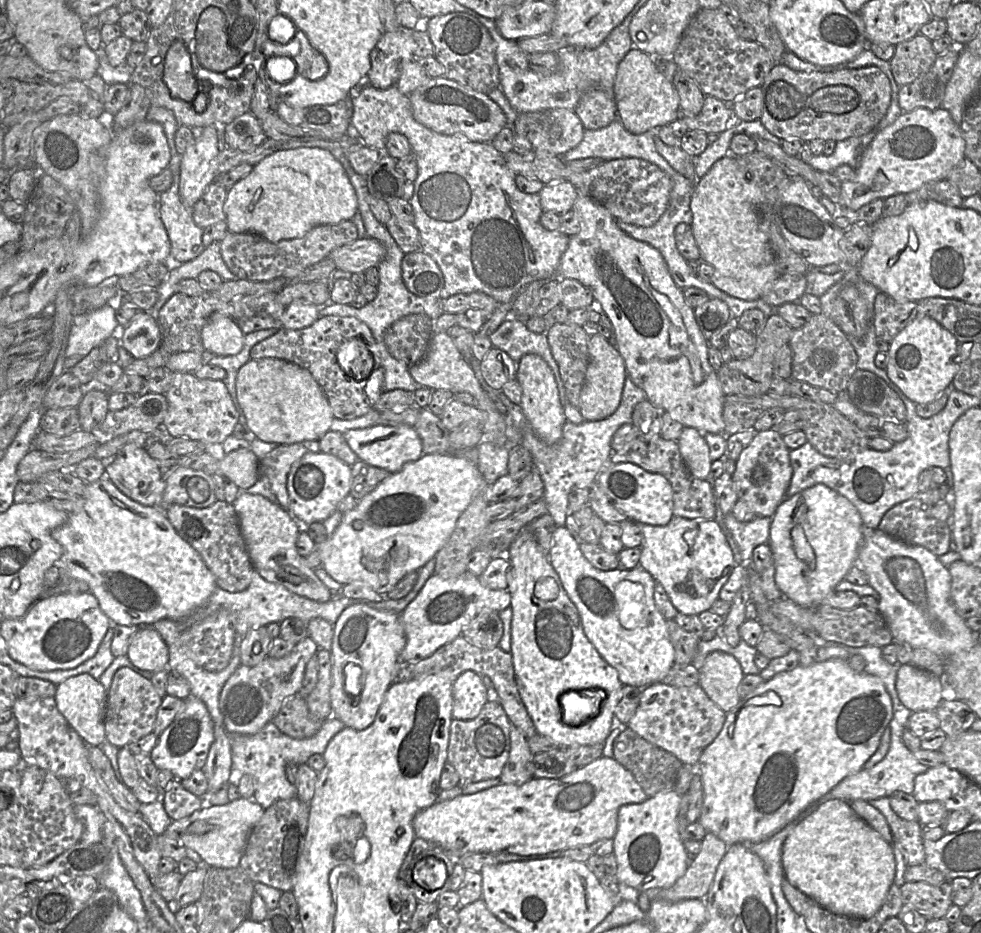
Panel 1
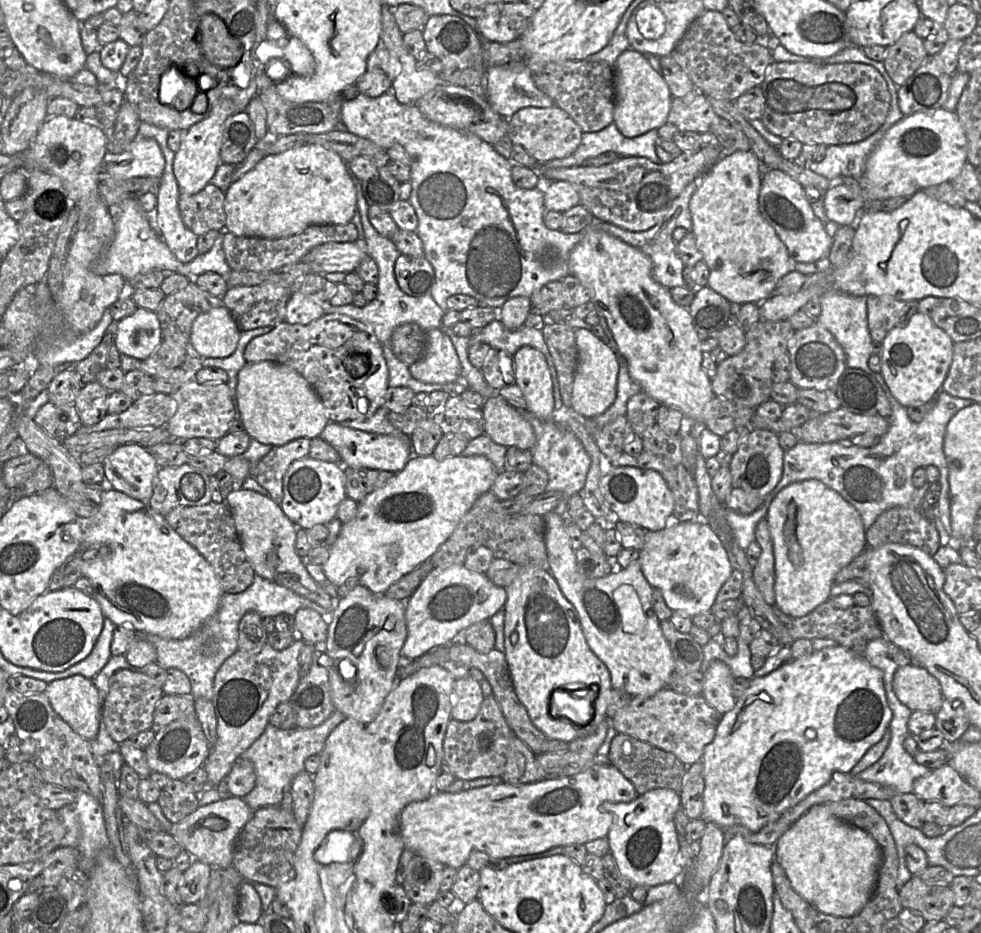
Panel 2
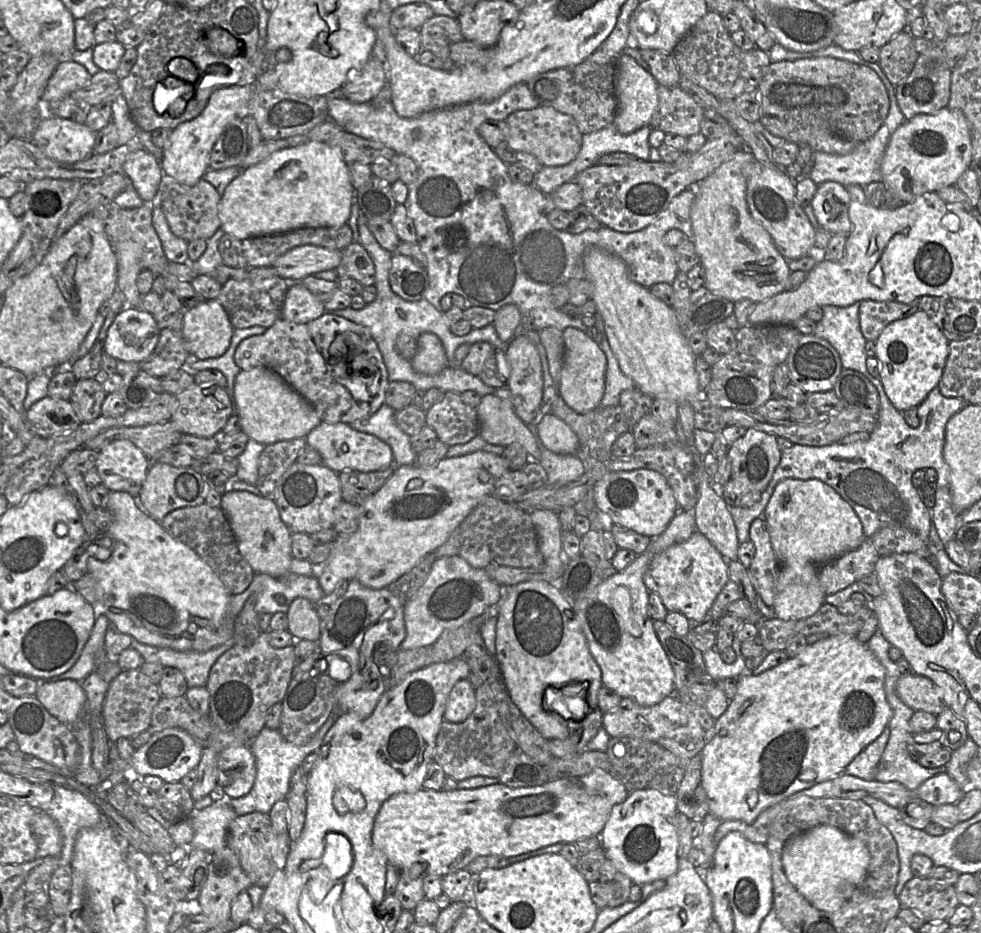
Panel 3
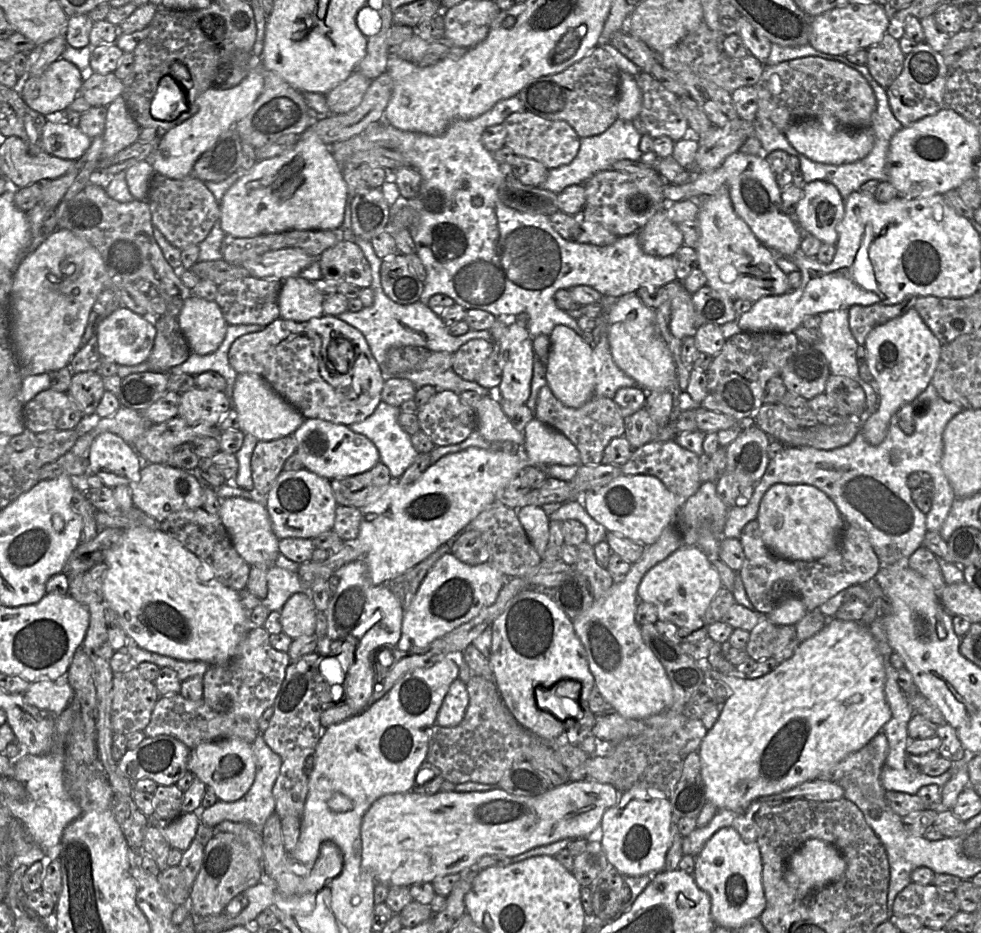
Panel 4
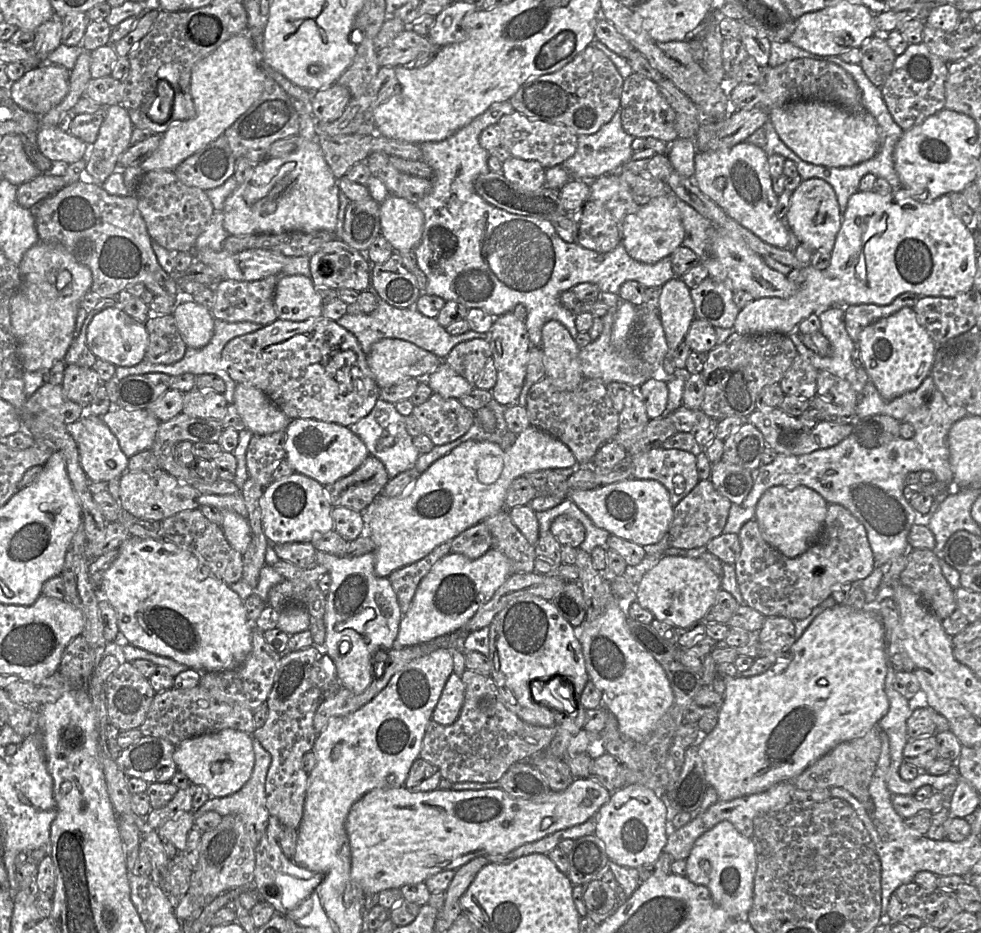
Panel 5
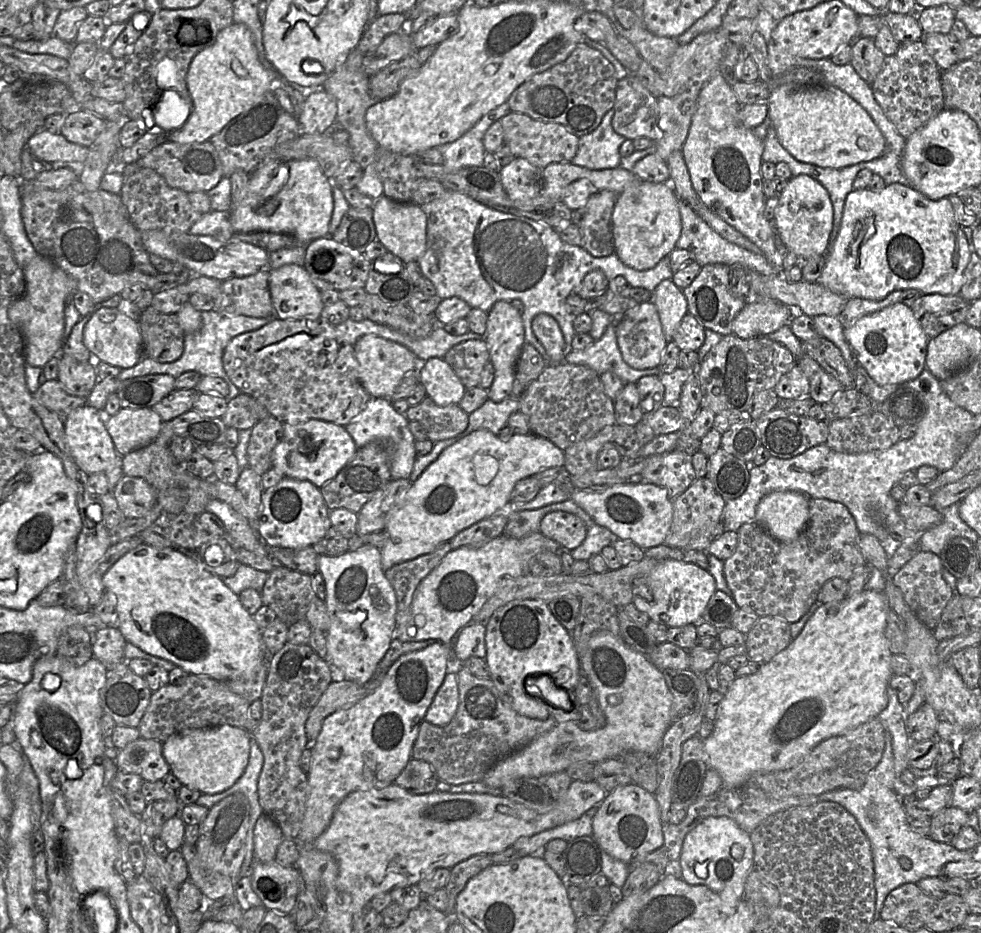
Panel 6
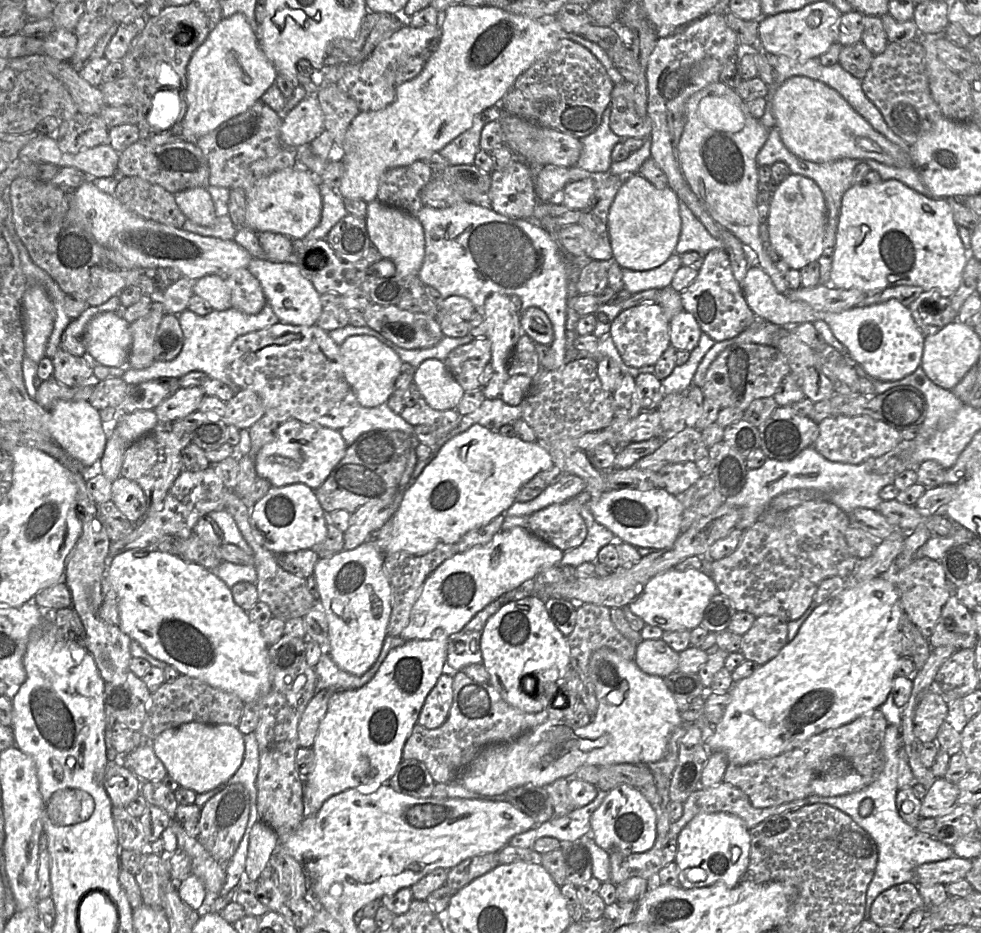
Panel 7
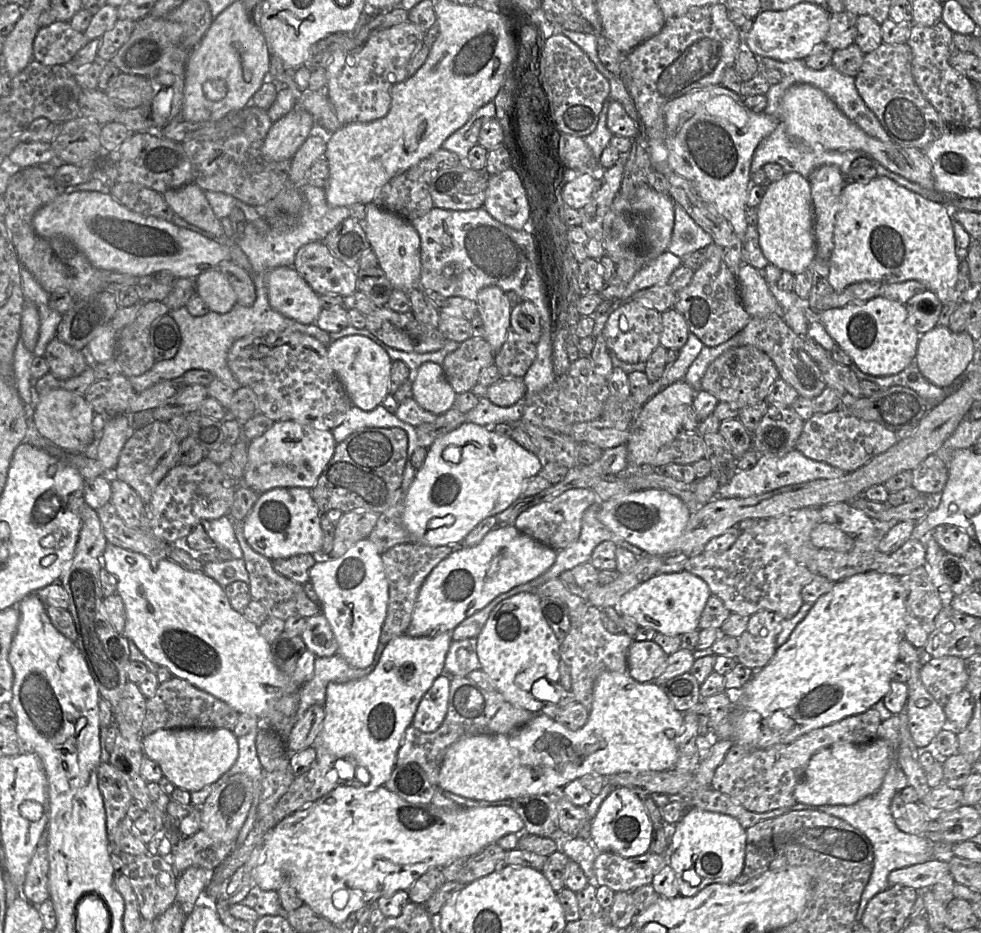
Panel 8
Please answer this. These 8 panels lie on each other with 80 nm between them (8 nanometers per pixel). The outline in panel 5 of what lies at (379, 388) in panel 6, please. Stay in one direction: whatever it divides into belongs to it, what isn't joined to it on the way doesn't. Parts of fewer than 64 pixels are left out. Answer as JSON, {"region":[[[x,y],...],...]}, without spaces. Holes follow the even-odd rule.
{"region":[[[396,338],[379,340],[367,355],[368,366],[380,389],[410,378],[426,378],[442,362],[432,352]]]}

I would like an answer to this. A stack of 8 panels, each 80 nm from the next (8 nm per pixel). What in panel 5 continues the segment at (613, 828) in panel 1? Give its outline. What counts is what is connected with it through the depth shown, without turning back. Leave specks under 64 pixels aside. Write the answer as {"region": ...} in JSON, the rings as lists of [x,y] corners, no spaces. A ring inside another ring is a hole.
{"region":[[[589,778],[575,779],[564,791],[550,792],[542,799],[532,801],[512,797],[500,788],[480,791],[437,789],[422,793],[413,793],[405,787],[374,789],[352,805],[345,822],[351,851],[351,878],[365,895],[424,883],[439,872],[455,871],[477,857],[508,854],[521,845],[579,825],[596,814],[611,794]]]}

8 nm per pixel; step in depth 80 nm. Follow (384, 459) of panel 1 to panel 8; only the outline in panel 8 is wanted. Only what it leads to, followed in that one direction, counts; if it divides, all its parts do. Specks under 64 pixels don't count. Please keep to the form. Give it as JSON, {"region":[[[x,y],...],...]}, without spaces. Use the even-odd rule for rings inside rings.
{"region":[[[276,421],[262,436],[249,441],[248,463],[244,470],[242,484],[258,493],[264,493],[274,488],[312,489],[333,457],[336,445],[337,442],[330,430],[320,430],[296,421]]]}

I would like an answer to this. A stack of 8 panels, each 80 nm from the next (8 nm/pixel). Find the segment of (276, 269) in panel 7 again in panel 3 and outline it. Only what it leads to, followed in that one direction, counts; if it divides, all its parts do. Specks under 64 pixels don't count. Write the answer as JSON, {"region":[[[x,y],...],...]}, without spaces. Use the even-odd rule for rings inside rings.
{"region":[[[299,281],[291,282],[282,307],[282,318],[295,323],[307,323],[327,313],[319,300]]]}

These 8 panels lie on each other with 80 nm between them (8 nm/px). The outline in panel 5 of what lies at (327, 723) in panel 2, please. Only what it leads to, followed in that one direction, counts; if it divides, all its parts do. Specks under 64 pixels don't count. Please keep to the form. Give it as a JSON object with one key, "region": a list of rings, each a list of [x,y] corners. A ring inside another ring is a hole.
{"region":[[[255,738],[252,739],[252,747],[253,747],[253,751],[254,751],[255,762],[254,762],[252,774],[251,774],[249,780],[245,783],[245,785],[239,791],[237,791],[236,793],[234,793],[232,795],[229,795],[226,797],[211,797],[194,814],[202,815],[203,813],[213,811],[213,812],[220,814],[221,816],[225,816],[228,814],[239,815],[241,817],[244,828],[246,829],[248,836],[250,837],[250,841],[254,848],[255,856],[256,856],[256,850],[259,847],[260,842],[265,834],[267,822],[268,822],[268,819],[270,818],[270,813],[266,806],[265,782],[266,782],[267,772],[268,772],[269,766],[271,764],[271,755],[269,754],[269,752],[267,752],[263,748],[261,743]]]}

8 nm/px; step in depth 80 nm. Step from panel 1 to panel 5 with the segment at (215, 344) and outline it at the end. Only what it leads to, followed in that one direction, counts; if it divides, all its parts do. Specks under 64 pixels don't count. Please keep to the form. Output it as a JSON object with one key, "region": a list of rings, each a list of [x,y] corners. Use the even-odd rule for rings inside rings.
{"region":[[[183,297],[172,314],[188,347],[202,348],[210,342],[214,334],[215,320],[210,309],[190,297]]]}

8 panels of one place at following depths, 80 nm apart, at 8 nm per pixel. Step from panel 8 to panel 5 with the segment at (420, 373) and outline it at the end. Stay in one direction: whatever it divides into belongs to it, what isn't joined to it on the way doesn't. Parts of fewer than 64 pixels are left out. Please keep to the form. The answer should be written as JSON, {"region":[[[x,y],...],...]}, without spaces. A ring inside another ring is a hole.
{"region":[[[445,361],[425,381],[434,393],[444,398],[460,399],[474,387]]]}

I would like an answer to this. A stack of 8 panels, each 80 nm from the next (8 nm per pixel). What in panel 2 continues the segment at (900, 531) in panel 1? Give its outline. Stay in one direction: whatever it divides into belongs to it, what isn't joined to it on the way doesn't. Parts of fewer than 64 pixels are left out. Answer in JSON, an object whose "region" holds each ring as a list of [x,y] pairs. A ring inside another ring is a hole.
{"region":[[[895,507],[881,514],[866,530],[866,543],[871,549],[886,544],[918,548],[934,556],[941,547],[939,532],[920,508]]]}

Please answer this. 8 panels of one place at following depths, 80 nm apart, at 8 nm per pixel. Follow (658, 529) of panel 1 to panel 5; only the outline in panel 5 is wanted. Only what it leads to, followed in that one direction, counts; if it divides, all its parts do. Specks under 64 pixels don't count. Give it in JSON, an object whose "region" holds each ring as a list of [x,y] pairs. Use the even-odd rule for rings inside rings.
{"region":[[[662,556],[642,577],[637,586],[637,603],[649,610],[654,619],[686,628],[703,621],[721,589],[721,578],[699,557]]]}

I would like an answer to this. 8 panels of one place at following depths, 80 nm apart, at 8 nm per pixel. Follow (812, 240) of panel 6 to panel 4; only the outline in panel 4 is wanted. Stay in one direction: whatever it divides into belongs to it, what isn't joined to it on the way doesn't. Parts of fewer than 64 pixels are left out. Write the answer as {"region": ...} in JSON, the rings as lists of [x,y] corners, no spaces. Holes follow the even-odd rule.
{"region":[[[812,181],[802,185],[803,195],[799,200],[794,220],[804,234],[811,234],[823,244],[835,245],[838,240],[837,227],[844,217],[845,200],[838,189],[826,181]]]}

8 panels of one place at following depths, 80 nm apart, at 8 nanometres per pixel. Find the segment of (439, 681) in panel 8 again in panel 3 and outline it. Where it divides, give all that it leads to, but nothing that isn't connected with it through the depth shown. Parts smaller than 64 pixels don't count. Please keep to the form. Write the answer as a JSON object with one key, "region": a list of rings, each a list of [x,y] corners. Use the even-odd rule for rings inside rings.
{"region":[[[468,679],[459,680],[450,692],[444,712],[444,721],[452,723],[465,721],[476,707],[475,690]]]}

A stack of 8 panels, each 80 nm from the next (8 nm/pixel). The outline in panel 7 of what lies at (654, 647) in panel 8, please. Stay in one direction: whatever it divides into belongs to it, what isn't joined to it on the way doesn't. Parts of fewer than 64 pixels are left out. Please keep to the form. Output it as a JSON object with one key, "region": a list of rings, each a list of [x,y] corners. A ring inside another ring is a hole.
{"region":[[[643,640],[636,646],[634,662],[648,675],[666,677],[678,669],[679,653],[663,640]]]}

